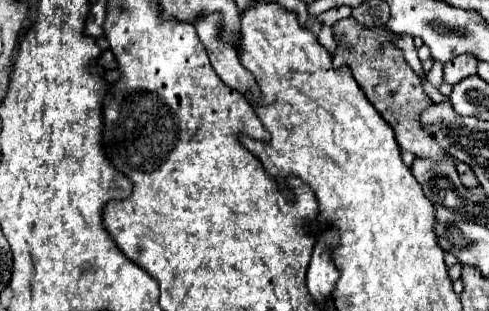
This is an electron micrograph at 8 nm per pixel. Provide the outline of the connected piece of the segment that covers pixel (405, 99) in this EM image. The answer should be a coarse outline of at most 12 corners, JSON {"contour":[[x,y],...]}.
{"contour":[[332,26],[334,66],[414,156],[450,156],[422,128],[432,100],[386,26]]}

